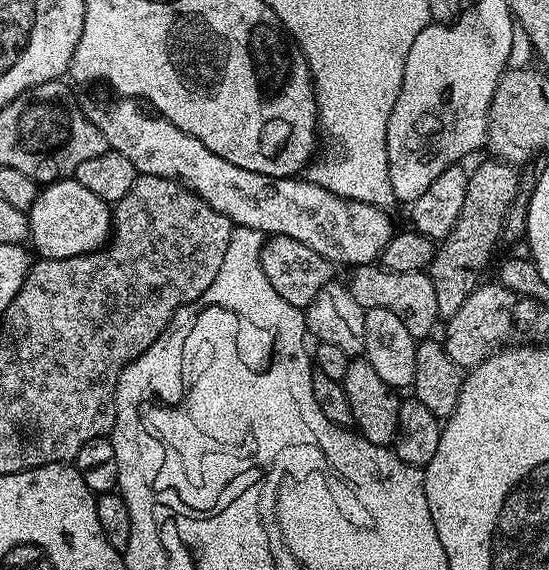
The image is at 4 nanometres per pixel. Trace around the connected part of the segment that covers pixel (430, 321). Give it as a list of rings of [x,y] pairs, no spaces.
[[[368,265],[354,268],[350,274],[351,296],[365,309],[376,307],[377,309],[389,309],[390,312],[395,313],[416,341],[428,338],[432,334],[431,330],[434,329],[435,323],[440,322],[437,292],[433,289],[433,281],[427,271],[393,273],[383,270],[379,265]]]

